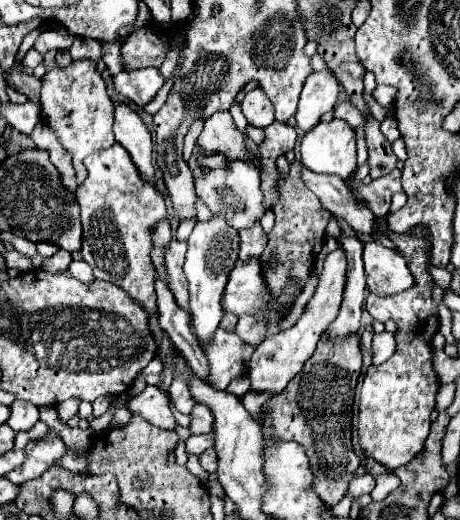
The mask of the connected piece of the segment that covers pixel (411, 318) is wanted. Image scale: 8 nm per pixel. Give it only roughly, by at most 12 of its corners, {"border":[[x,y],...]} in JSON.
{"border":[[424,228],[390,232],[416,286],[366,298],[398,324],[396,354],[370,366],[360,446],[388,470],[426,442],[440,382],[438,310]]}

